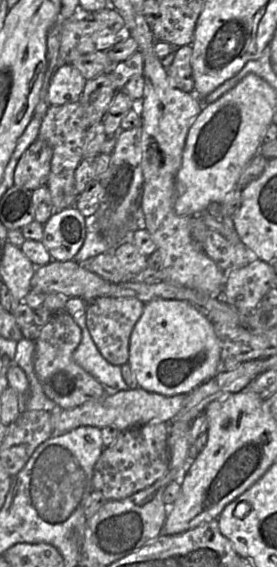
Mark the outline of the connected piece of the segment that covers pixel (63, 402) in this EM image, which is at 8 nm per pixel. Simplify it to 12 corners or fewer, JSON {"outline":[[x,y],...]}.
{"outline":[[52,314],[34,340],[34,370],[61,409],[109,390],[73,359],[80,327]]}

